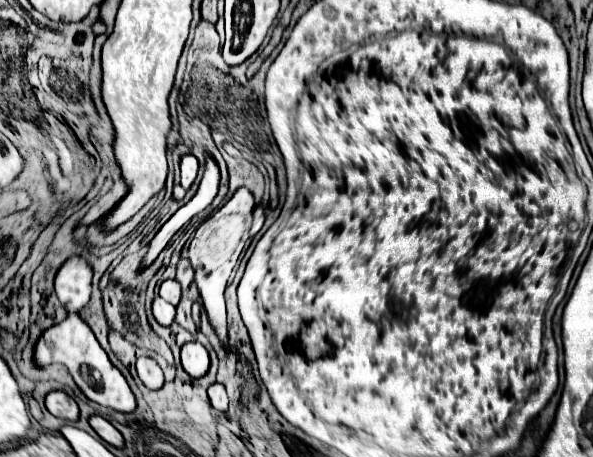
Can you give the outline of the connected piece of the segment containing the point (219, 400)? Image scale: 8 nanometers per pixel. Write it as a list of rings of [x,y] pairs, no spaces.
[[[220,383],[210,385],[208,399],[210,399],[214,409],[218,409],[218,411],[226,411],[228,409],[228,395],[226,395],[226,389]]]

